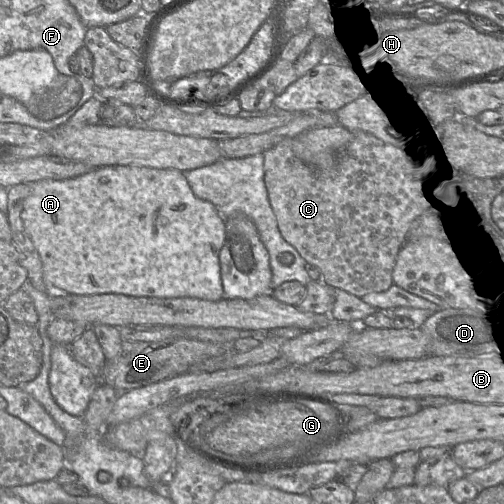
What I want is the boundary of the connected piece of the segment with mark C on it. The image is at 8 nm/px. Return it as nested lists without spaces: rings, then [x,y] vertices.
[[[354,131],[353,139],[337,156],[337,163],[333,172],[318,172],[312,167],[300,161],[293,153],[294,138],[284,139],[274,147],[266,150],[264,154],[264,182],[268,193],[268,198],[272,210],[276,216],[279,231],[282,237],[306,260],[319,268],[322,274],[322,281],[334,289],[341,289],[351,293],[359,298],[370,294],[379,293],[388,290],[393,283],[393,269],[396,263],[397,255],[405,241],[407,233],[416,217],[424,211],[436,207],[445,202],[444,194],[436,181],[428,165],[420,160],[416,160],[410,155],[393,148],[373,135],[364,131]]]

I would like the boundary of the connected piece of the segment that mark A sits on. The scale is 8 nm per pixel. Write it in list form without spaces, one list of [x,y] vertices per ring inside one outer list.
[[[132,165],[102,166],[70,179],[39,180],[33,183],[32,191],[24,201],[21,219],[39,253],[45,282],[53,291],[75,295],[121,294],[150,298],[190,297],[208,301],[219,301],[224,298],[219,252],[225,241],[225,219],[211,202],[200,199],[193,193],[183,172],[178,169]]]

